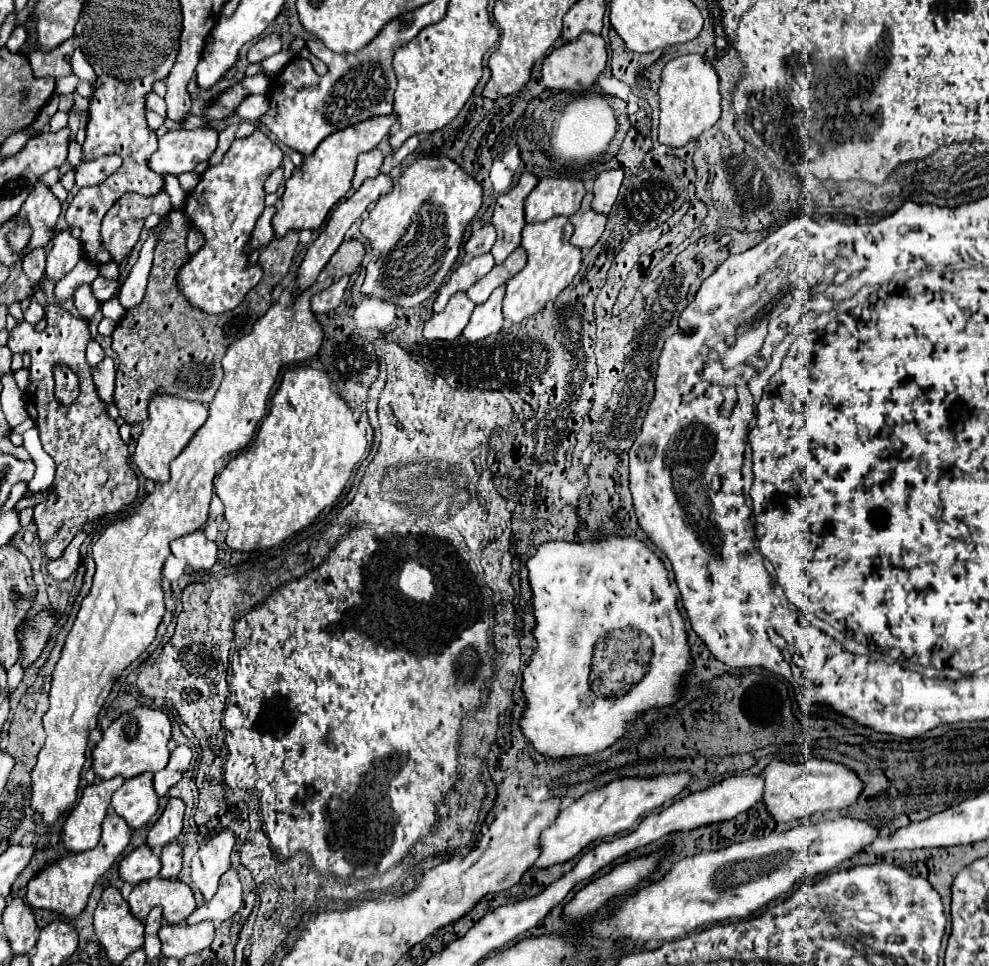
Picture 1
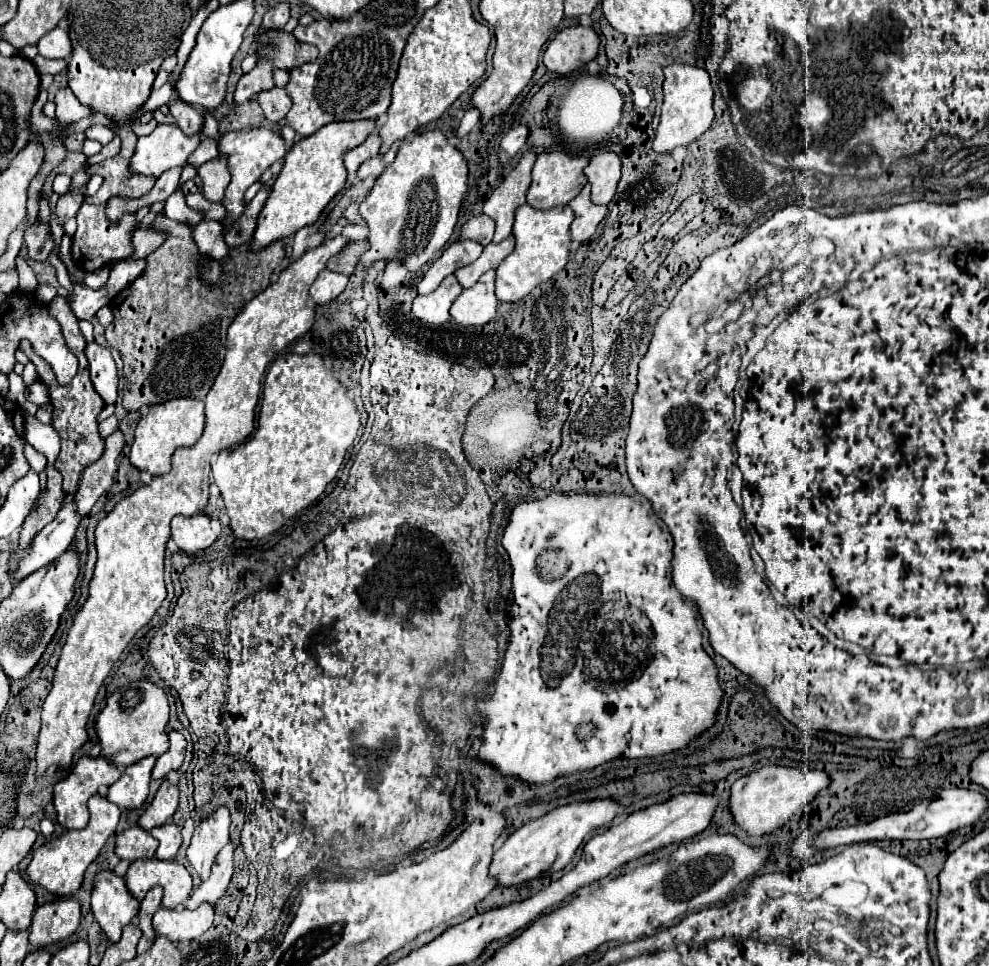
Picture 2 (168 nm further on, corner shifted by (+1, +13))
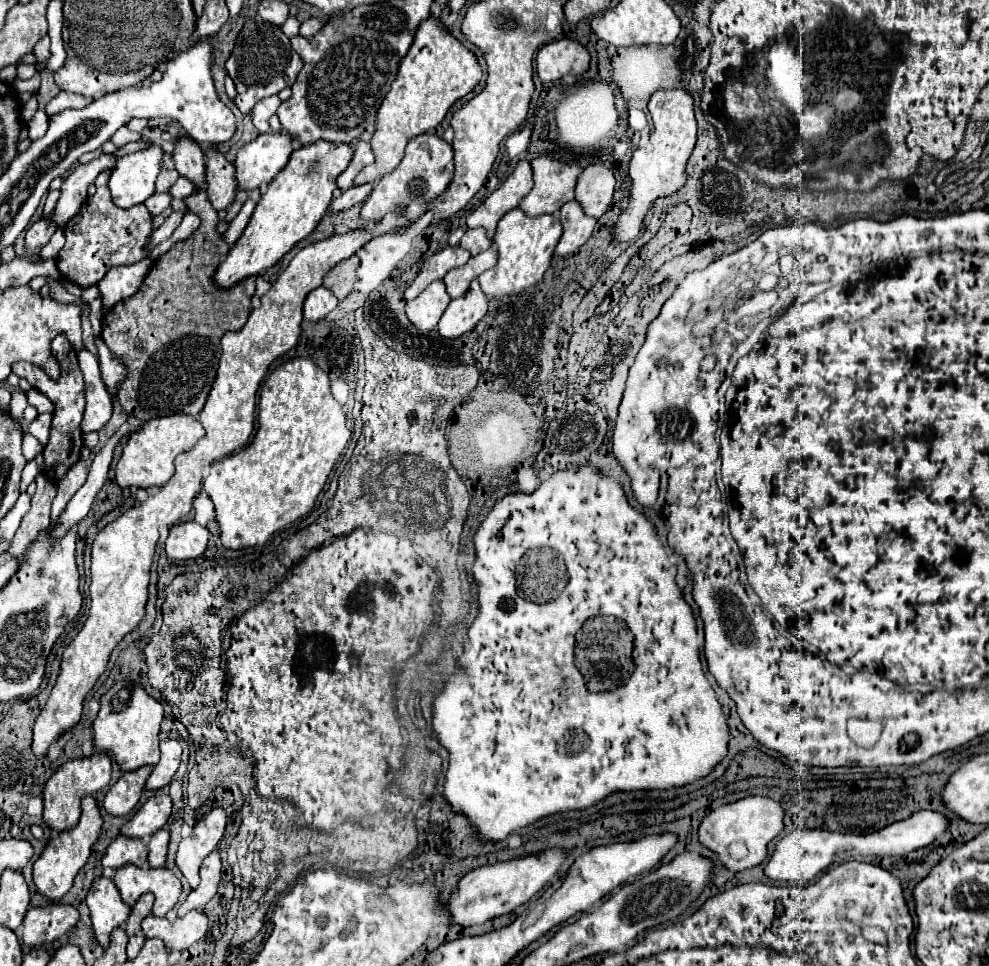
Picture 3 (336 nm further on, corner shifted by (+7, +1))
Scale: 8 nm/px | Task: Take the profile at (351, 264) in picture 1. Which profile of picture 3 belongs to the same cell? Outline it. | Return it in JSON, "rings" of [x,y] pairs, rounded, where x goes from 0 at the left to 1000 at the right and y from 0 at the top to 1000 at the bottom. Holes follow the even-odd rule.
{"rings":[[[356,264],[354,268],[350,268],[348,272],[342,272],[330,287],[328,287],[328,297],[334,299],[342,312],[346,312],[360,293],[360,278],[364,274],[364,268],[360,264]]]}

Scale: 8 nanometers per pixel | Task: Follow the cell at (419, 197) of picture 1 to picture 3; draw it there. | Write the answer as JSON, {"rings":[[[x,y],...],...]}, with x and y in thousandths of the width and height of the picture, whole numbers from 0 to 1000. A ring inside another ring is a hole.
{"rings":[[[427,138],[419,142],[411,152],[411,160],[404,167],[404,171],[378,192],[376,200],[366,212],[364,225],[368,229],[384,229],[394,218],[406,218],[415,229],[423,229],[429,223],[433,208],[449,200],[451,194],[455,192],[457,177],[459,177],[457,163],[459,163],[459,154],[447,142],[439,138]]]}

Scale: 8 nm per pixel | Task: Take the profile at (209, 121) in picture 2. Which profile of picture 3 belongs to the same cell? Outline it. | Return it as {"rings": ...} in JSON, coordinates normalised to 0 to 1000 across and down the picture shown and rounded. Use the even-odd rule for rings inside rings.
{"rings":[[[212,152],[208,158],[208,200],[218,218],[231,216],[231,212],[239,204],[239,194],[241,189],[237,171],[229,167],[224,158]]]}

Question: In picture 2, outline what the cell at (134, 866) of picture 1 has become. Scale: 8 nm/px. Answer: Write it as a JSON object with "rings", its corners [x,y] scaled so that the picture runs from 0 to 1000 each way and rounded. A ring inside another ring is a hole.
{"rings":[[[131,856],[127,860],[123,860],[117,869],[117,879],[115,883],[121,889],[127,891],[140,891],[140,889],[152,889],[156,887],[160,879],[160,871],[144,856]]]}

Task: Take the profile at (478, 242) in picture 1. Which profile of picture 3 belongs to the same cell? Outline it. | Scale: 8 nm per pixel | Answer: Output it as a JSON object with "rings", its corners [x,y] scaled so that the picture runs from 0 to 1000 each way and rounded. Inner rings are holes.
{"rings":[[[473,237],[469,241],[469,245],[465,247],[465,254],[469,258],[473,258],[477,264],[483,264],[483,262],[495,258],[497,249],[491,245],[491,239],[489,237]]]}

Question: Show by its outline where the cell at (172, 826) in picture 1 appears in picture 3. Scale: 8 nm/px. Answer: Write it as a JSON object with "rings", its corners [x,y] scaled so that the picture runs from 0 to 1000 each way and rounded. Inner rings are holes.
{"rings":[[[156,823],[152,825],[133,848],[129,848],[121,862],[127,866],[142,866],[150,869],[154,862],[164,858],[170,852],[174,840],[174,827],[170,823]]]}

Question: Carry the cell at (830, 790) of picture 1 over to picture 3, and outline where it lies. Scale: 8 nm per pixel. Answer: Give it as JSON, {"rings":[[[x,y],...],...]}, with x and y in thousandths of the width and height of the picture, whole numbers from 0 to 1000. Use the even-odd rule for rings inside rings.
{"rings":[[[758,823],[744,831],[730,833],[716,842],[706,856],[706,871],[726,885],[726,891],[738,902],[752,902],[768,895],[775,889],[775,875],[791,860],[793,856],[793,837],[789,831]]]}

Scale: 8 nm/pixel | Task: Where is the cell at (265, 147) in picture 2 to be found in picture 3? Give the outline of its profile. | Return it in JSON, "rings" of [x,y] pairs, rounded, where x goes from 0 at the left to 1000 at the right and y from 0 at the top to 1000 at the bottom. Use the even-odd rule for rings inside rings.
{"rings":[[[271,136],[271,138],[261,140],[249,152],[245,152],[239,163],[237,173],[239,173],[239,183],[243,189],[243,196],[259,196],[265,189],[273,189],[281,181],[281,177],[291,169],[293,158],[295,158],[295,140],[293,138]]]}

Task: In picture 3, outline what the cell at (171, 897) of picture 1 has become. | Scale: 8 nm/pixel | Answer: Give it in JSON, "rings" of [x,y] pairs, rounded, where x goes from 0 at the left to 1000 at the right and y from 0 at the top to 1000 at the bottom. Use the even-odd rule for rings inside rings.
{"rings":[[[125,895],[119,900],[115,914],[117,914],[125,935],[129,935],[131,939],[140,933],[142,927],[146,927],[150,922],[156,924],[158,933],[154,939],[154,947],[158,947],[158,949],[166,949],[178,937],[178,933],[184,924],[182,912],[168,898],[140,900],[138,895]]]}

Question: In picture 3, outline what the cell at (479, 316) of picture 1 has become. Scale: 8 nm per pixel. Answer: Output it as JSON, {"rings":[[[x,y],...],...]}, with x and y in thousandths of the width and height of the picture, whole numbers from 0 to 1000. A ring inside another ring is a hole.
{"rings":[[[479,289],[475,293],[475,299],[467,307],[455,312],[455,318],[445,328],[443,345],[453,351],[465,349],[477,343],[479,336],[491,326],[491,322],[493,322],[493,307],[485,299],[483,289]]]}

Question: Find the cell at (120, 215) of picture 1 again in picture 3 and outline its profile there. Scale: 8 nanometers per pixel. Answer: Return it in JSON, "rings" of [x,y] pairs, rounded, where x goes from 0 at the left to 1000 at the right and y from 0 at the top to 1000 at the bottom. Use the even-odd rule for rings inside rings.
{"rings":[[[166,160],[166,167],[164,167],[164,179],[160,181],[160,187],[158,187],[158,200],[168,200],[172,192],[178,189],[180,185],[180,177],[176,175],[176,167],[174,167],[174,160]]]}

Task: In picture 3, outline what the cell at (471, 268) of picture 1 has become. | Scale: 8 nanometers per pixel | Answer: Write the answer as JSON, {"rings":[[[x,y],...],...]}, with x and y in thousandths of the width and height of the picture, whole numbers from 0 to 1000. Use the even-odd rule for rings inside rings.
{"rings":[[[451,254],[449,258],[445,258],[439,264],[429,268],[429,274],[427,274],[423,287],[408,301],[408,307],[419,310],[421,305],[425,305],[425,301],[429,301],[429,297],[433,297],[433,293],[437,293],[437,289],[447,289],[455,278],[467,276],[473,268],[475,268],[475,262],[471,258],[467,258],[465,254],[461,254],[461,256]]]}

